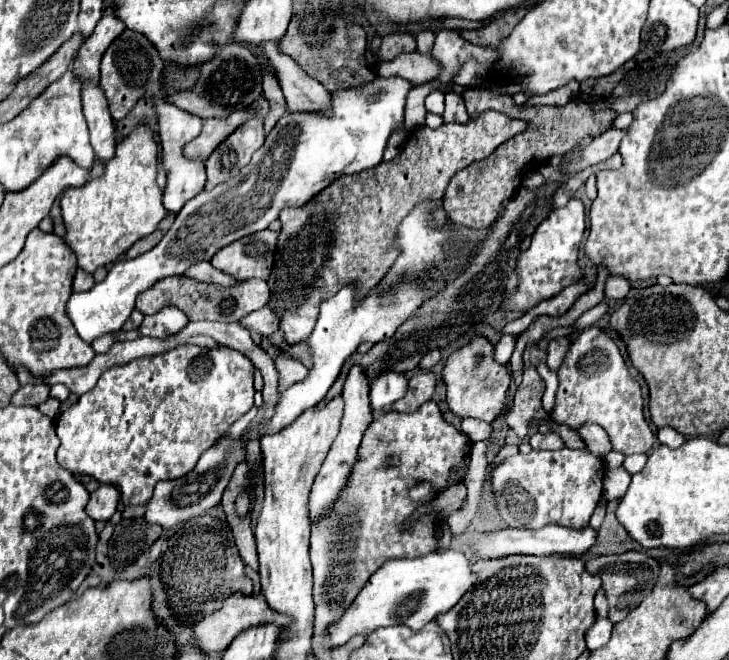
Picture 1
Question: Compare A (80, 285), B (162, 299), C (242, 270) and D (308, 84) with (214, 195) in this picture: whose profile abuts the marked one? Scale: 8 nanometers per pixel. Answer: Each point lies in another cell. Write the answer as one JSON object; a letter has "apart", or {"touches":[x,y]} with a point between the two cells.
{"A":{"touches":[84,291]},"B":{"touches":[154,285]},"C":{"touches":[238,239]},"D":{"touches":[314,112]}}

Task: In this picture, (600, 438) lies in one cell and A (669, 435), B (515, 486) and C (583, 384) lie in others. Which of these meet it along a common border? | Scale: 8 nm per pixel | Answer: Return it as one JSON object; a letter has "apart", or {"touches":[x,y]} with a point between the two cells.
{"A":"apart","B":{"touches":[593,454]},"C":{"touches":[601,427]}}

